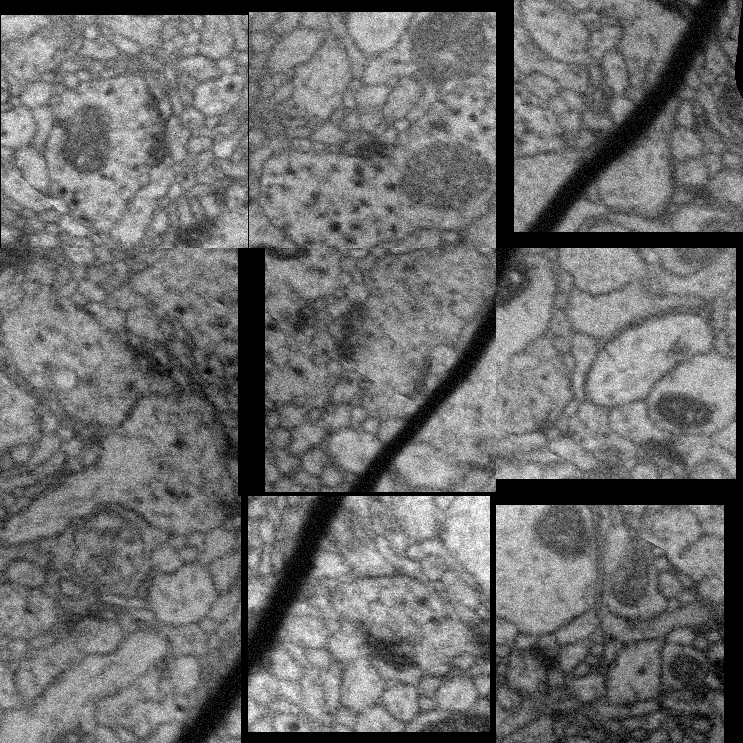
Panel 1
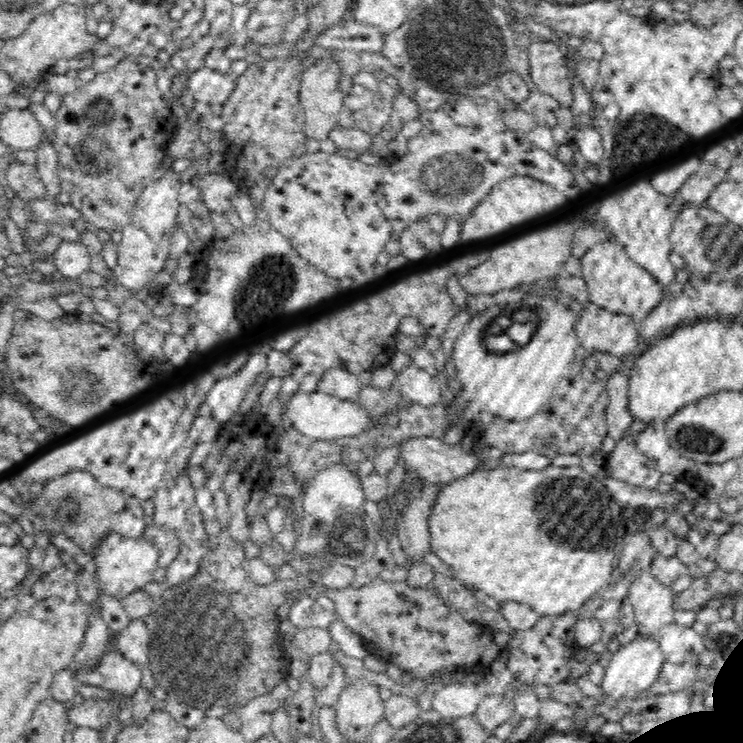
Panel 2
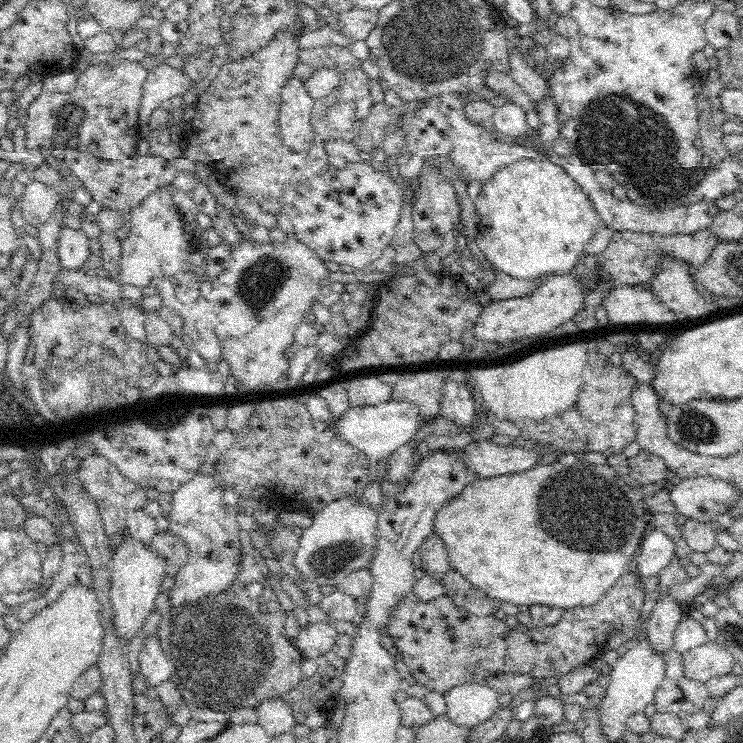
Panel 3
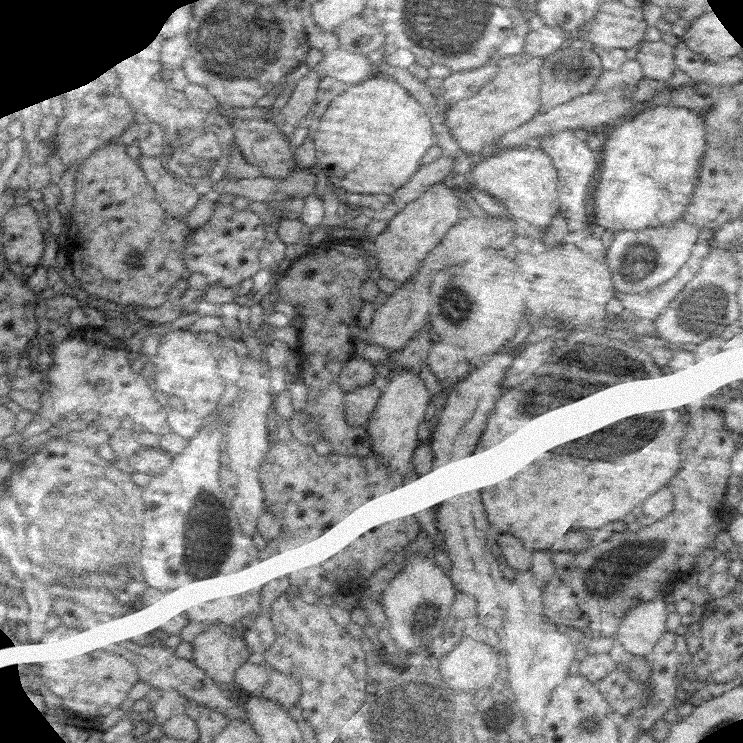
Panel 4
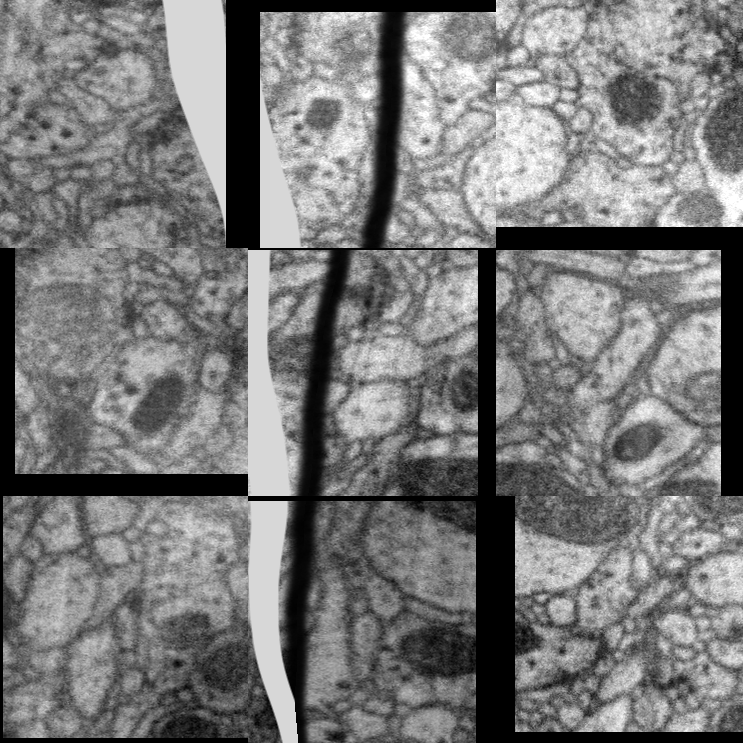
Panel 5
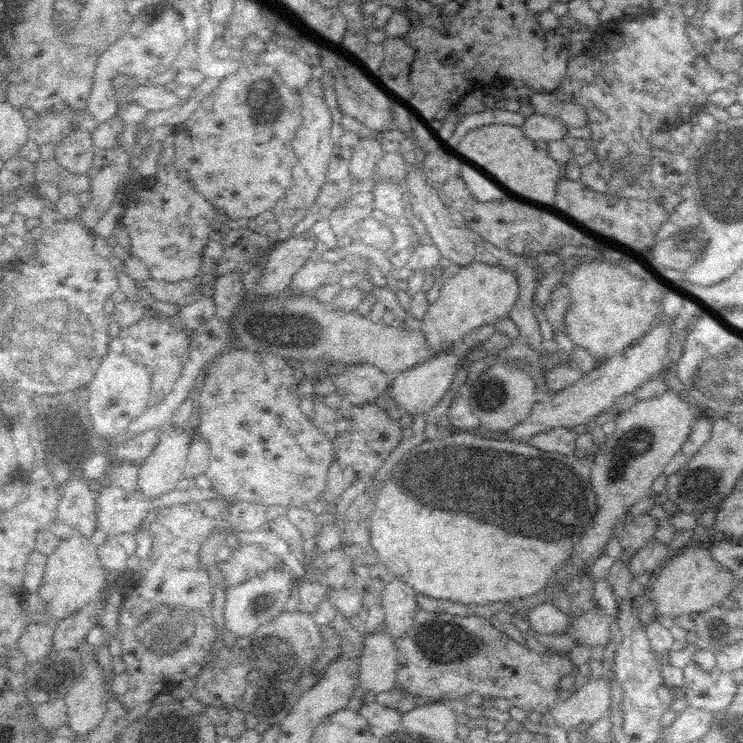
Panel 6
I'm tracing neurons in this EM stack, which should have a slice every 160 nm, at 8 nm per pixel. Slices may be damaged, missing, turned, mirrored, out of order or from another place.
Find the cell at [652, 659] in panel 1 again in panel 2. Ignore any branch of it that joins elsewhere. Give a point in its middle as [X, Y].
[634, 669]

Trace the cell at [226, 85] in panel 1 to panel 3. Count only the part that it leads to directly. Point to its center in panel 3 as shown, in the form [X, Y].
[162, 82]

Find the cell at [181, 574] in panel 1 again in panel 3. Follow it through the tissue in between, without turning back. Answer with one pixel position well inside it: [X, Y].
[135, 576]

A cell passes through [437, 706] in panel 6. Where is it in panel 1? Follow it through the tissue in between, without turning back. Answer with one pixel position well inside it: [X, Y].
[458, 694]

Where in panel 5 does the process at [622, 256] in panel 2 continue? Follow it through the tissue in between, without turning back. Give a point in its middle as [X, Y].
[582, 314]

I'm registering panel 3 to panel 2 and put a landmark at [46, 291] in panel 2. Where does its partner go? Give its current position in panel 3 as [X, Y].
[57, 283]

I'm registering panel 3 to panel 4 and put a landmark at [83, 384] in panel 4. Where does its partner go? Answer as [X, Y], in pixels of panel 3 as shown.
[153, 253]

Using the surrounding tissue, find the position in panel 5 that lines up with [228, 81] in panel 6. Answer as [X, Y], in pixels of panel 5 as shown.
[280, 110]

